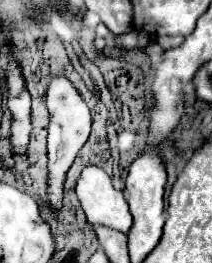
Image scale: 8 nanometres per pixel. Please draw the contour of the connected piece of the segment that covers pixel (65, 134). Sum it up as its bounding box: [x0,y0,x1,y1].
[47,74,91,210]

